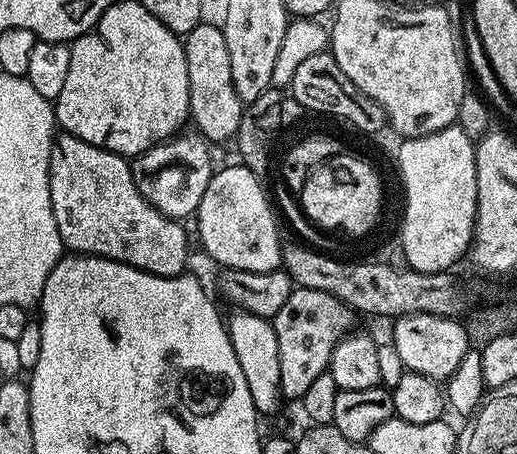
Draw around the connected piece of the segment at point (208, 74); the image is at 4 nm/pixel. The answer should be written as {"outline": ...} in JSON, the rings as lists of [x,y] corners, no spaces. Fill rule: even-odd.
{"outline":[[[200,22],[183,40],[185,62],[189,70],[189,106],[191,107],[190,123],[195,123],[194,131],[212,145],[223,144],[226,140],[234,141],[241,126],[245,105],[233,86],[233,73],[229,66],[229,46],[225,46],[225,34],[218,23]]]}

